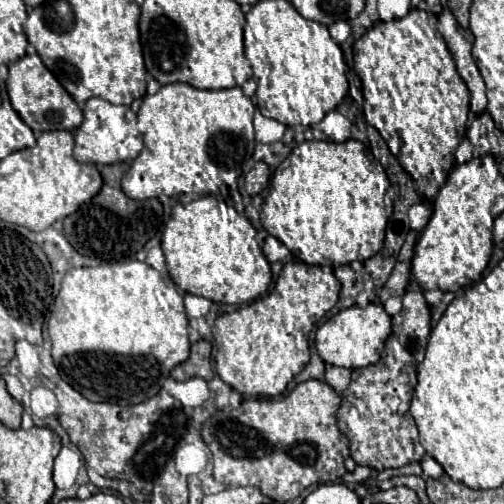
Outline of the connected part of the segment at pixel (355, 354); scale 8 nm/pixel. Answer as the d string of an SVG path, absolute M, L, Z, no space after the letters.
M371 302L365 308L359 306L345 308L335 316L331 316L329 320L325 320L315 334L315 348L319 356L331 366L361 368L375 364L379 360L389 334L391 334L391 316L383 310L381 304Z

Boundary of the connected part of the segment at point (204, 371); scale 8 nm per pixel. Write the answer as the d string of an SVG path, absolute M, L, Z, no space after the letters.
M195 342L191 346L191 356L175 366L171 370L171 376L177 380L189 380L193 376L201 376L205 380L213 378L213 370L211 370L211 362L209 362L209 350L205 348L205 342Z

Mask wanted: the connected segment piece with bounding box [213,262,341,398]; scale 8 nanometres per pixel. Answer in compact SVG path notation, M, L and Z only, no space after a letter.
M287 262L275 282L275 288L265 298L259 298L233 312L217 316L213 324L213 338L217 346L215 368L223 382L245 396L271 396L277 398L285 392L287 384L309 362L309 332L339 300L341 284L331 270L309 266L305 262Z

